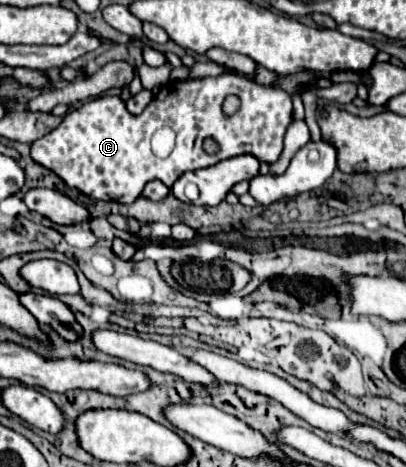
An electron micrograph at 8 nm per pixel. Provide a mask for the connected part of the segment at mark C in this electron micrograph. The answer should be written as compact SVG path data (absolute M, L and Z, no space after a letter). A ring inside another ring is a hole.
M222 73L218 77L166 83L140 115L128 113L120 97L106 95L92 99L66 113L56 129L36 139L30 147L30 157L90 199L110 199L130 205L140 197L148 181L158 179L170 187L186 171L212 167L240 153L252 153L268 163L278 161L284 131L290 123L292 99L286 91L264 87L244 75ZM226 95L238 95L240 99L240 109L232 117L226 117L220 109ZM160 127L170 127L176 133L174 151L166 159L156 157L150 149L152 133ZM204 137L218 141L220 151L216 155L208 155L202 149Z

